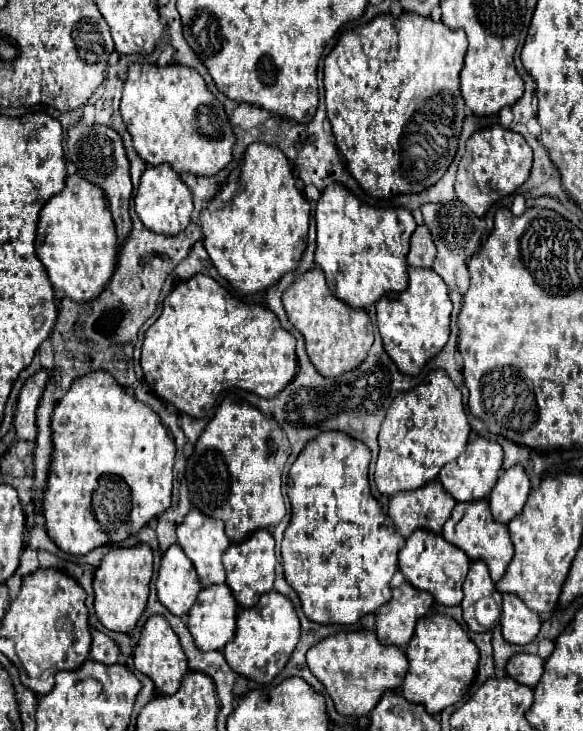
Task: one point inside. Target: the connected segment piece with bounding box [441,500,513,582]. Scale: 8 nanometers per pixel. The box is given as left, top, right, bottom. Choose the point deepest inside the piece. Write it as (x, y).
(471, 527)

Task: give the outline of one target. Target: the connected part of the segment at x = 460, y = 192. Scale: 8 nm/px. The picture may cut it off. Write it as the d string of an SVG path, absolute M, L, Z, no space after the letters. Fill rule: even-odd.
M503 126L481 128L467 140L467 148L457 170L455 194L463 204L467 204L469 210L473 210L477 216L483 216L493 202L515 192L527 180L531 164L533 152L523 136Z

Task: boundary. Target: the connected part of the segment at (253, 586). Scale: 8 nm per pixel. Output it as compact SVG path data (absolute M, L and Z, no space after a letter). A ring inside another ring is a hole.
M261 528L251 532L251 536L247 536L241 542L233 542L227 552L223 554L223 566L227 572L227 580L225 584L231 588L235 600L239 600L239 604L243 608L251 608L261 594L273 590L273 580L275 580L275 540L271 536L269 530Z

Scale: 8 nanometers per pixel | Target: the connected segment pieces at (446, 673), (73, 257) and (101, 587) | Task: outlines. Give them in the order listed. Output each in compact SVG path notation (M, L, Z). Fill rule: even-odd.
M427 614L415 626L415 634L407 646L407 660L409 670L401 686L403 698L415 704L423 704L429 714L437 714L463 698L467 686L475 678L479 650L451 616Z
M79 174L69 176L65 190L55 194L39 214L35 252L55 290L61 290L73 302L99 296L117 264L117 234L103 190Z
M137 544L133 548L115 548L103 556L99 568L93 574L93 590L95 590L97 618L107 630L131 632L135 628L149 598L151 574L153 574L153 554L147 544Z

